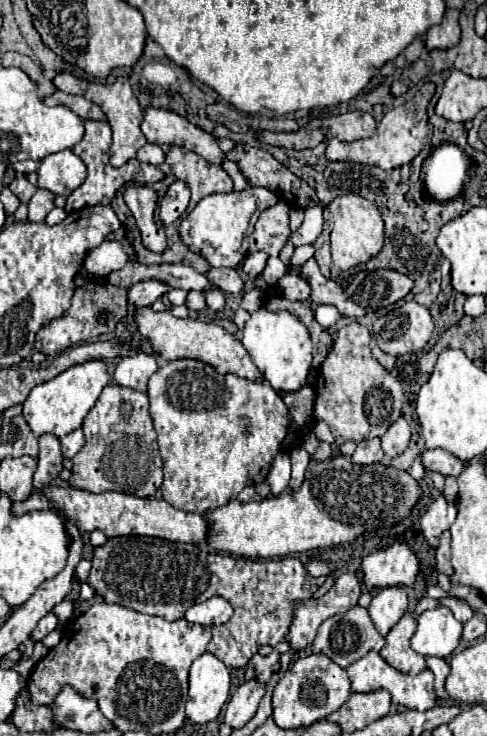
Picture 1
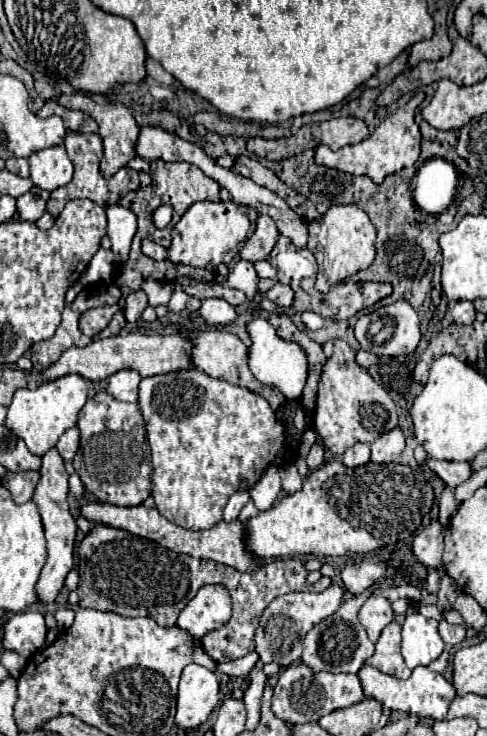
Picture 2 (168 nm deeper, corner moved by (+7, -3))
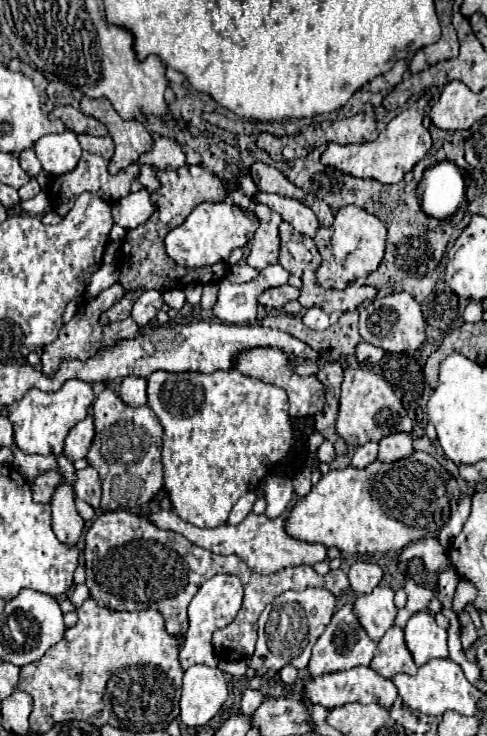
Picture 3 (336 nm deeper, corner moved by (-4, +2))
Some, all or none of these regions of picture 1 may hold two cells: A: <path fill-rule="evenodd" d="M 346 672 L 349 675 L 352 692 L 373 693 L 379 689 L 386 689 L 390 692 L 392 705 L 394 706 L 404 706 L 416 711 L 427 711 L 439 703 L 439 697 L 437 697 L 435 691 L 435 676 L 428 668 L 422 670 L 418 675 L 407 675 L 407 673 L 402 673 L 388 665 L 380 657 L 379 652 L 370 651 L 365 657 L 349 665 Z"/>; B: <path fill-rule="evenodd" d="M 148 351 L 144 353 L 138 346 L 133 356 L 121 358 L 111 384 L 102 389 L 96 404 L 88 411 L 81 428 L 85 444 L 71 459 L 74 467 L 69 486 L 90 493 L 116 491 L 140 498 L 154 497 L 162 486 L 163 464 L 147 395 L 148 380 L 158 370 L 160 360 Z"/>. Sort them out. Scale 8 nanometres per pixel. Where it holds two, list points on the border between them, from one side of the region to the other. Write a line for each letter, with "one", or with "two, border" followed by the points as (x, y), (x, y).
A: one
B: two, border (112, 381), (121, 386), (146, 393)

